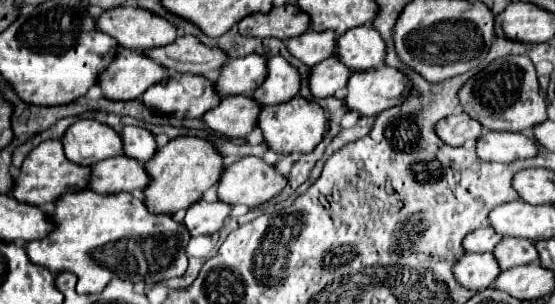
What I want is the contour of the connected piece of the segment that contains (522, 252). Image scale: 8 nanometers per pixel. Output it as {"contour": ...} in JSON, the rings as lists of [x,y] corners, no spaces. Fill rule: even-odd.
{"contour":[[[502,238],[496,248],[492,250],[500,270],[508,270],[520,264],[534,264],[538,262],[536,248],[530,240],[516,240],[516,238]]]}

